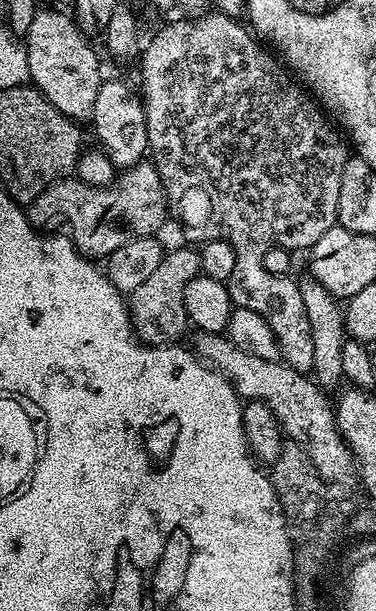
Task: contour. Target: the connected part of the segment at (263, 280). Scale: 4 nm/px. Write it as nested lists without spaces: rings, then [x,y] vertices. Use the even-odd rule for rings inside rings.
[[[232,215],[232,223],[224,223],[224,239],[236,251],[236,260],[234,261],[234,273],[228,280],[228,292],[236,307],[249,307],[270,325],[270,329],[276,338],[278,355],[287,366],[293,367],[296,371],[305,373],[311,372],[312,362],[314,361],[314,337],[310,337],[310,320],[306,317],[306,305],[302,305],[302,293],[300,284],[295,278],[287,275],[275,275],[266,270],[266,265],[260,267],[260,258],[264,255],[256,255],[256,247],[244,247],[240,243],[240,215]]]

